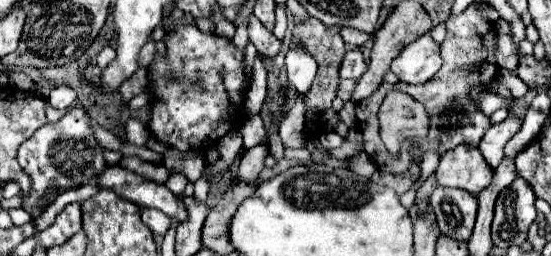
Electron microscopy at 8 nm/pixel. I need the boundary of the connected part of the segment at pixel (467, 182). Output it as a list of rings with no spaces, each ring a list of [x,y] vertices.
[[[457,147],[441,157],[435,175],[441,187],[459,187],[471,195],[479,195],[491,183],[493,171],[479,155],[479,149]]]

